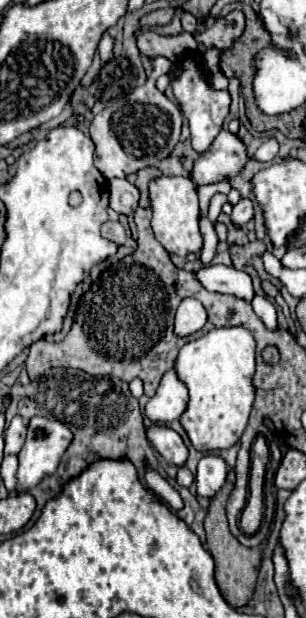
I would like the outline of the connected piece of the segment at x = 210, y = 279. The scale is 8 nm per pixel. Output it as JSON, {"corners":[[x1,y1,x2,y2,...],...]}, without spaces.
{"corners":[[202,266,200,270,194,272,194,276,200,280,200,284,206,290,212,292,222,292,222,294,234,294,244,300,252,300,254,290,252,290,252,280,246,272,240,272,230,266]]}

